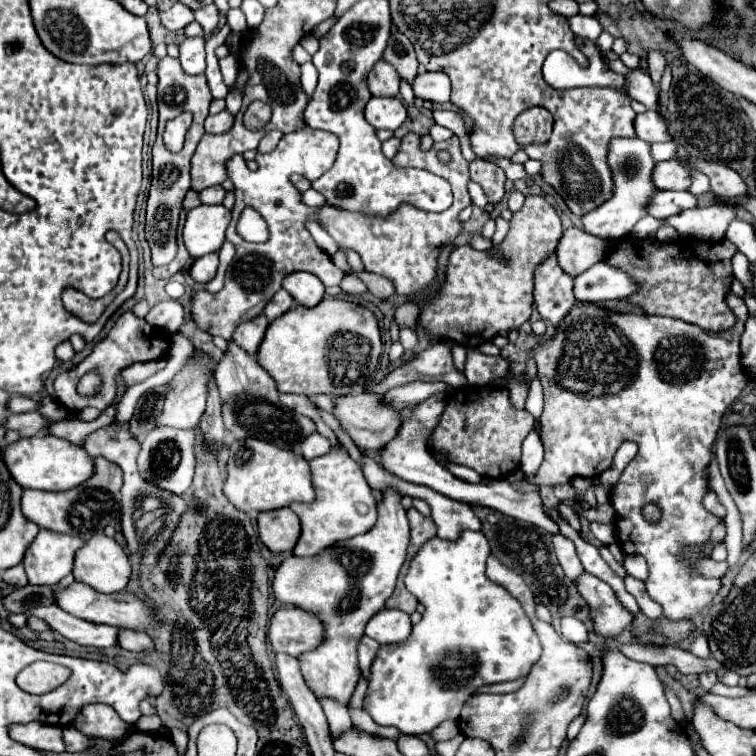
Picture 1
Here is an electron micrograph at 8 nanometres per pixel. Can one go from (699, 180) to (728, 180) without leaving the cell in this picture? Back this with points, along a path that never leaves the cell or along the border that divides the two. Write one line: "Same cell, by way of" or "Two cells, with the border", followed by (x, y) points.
Two cells, with the border (693, 170), (700, 170), (702, 173), (705, 173), (709, 177), (711, 192)

